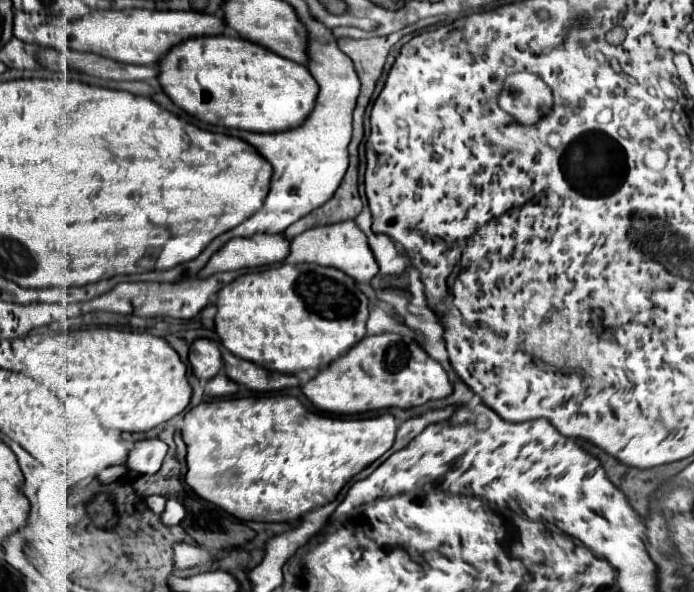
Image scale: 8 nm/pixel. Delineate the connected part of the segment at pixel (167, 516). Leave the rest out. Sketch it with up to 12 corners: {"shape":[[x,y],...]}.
{"shape":[[168,499],[160,515],[164,525],[178,525],[184,519],[184,507]]}

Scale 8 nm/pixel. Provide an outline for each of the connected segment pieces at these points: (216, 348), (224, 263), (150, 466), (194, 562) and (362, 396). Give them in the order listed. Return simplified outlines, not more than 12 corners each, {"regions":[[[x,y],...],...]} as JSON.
{"regions":[[[196,339],[190,365],[200,381],[222,371],[220,343]],[[234,237],[198,273],[282,261],[290,243],[278,237]],[[160,439],[136,441],[128,471],[158,471],[168,447]],[[174,545],[174,567],[206,565],[212,561],[202,547]],[[366,335],[302,385],[320,409],[410,409],[452,393],[412,335]]]}

